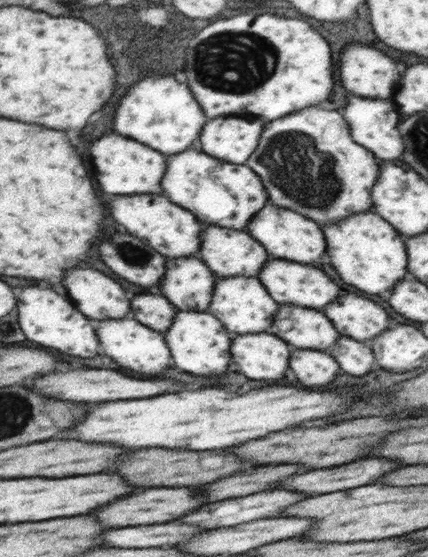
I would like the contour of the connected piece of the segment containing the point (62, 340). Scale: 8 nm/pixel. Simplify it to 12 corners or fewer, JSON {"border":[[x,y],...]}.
{"border":[[25,287],[23,333],[39,347],[97,355],[95,327],[51,289]]}

